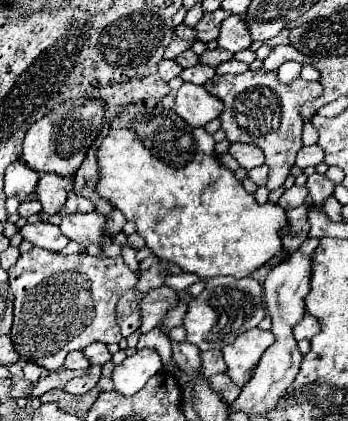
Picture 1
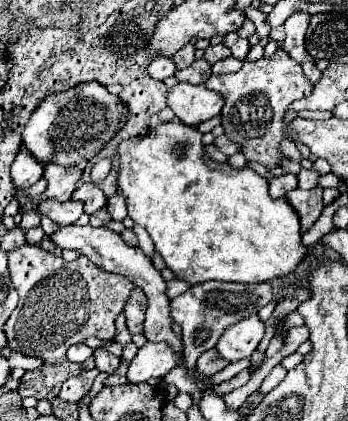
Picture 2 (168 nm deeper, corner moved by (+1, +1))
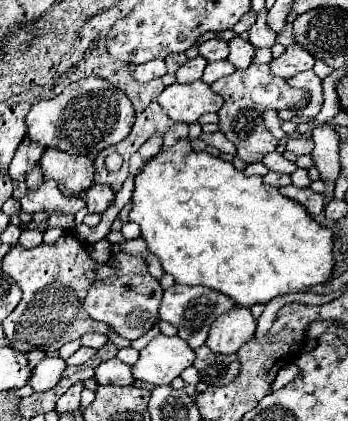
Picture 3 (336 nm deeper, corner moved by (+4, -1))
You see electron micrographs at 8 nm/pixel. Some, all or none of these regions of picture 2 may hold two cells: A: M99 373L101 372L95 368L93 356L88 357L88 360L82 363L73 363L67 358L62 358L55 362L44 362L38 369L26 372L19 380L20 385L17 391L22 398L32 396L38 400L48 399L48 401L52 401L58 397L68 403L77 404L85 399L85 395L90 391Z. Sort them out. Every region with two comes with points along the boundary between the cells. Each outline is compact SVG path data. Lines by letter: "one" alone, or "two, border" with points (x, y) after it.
A: two, border (95, 368), (69, 377), (59, 388), (58, 396)

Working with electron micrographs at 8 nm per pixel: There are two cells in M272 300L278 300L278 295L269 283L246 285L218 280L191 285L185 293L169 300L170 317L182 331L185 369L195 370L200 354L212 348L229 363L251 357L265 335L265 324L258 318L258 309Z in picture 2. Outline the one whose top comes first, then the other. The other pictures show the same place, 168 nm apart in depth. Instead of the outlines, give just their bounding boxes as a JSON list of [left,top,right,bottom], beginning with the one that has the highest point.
[[169,280,278,370],[216,314,265,361]]

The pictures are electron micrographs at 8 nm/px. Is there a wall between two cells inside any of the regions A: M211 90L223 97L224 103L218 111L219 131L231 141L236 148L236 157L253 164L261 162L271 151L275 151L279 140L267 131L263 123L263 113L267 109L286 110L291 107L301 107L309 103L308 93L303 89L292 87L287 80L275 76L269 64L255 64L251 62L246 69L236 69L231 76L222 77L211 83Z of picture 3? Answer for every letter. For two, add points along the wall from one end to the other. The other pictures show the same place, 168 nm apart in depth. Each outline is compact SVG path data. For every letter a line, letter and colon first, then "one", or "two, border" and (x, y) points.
A: one

